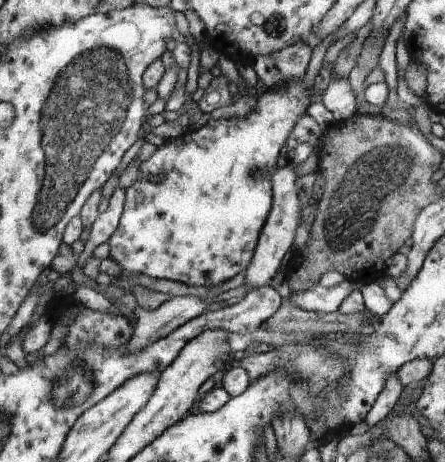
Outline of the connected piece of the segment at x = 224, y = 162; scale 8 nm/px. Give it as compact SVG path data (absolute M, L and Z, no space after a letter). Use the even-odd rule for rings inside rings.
M303 79L275 89L264 88L251 113L211 120L199 129L164 140L162 146L140 164L138 180L127 188L120 224L108 242L110 258L121 267L119 277L126 279L130 272L188 286L216 287L246 272L255 258L260 235L274 204L273 180L267 172L278 167L280 152L298 121L306 115L312 94ZM142 174L159 174L161 179L152 182L141 178Z

